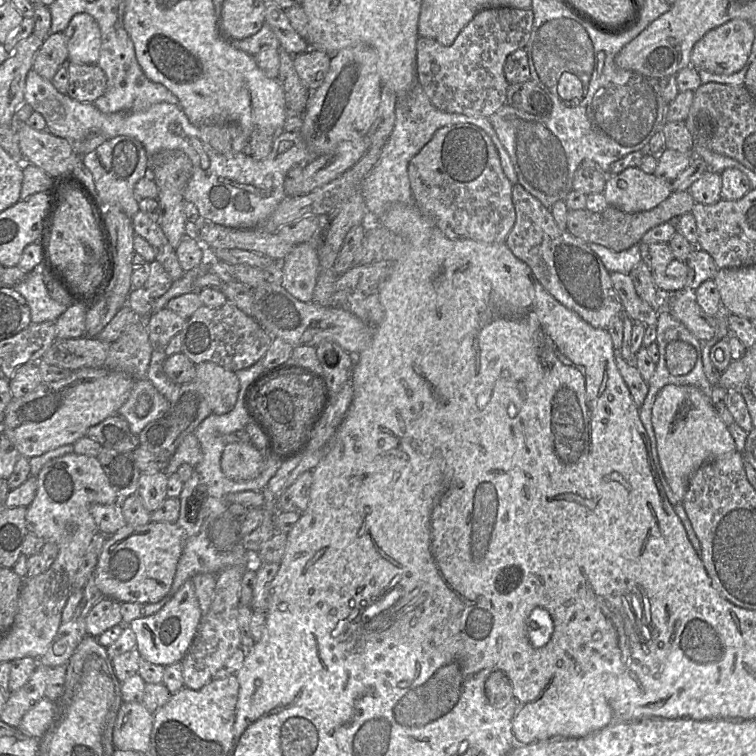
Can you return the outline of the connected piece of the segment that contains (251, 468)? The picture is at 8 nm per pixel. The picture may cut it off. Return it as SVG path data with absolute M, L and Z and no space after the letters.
M243 442L226 445L221 456L221 469L228 478L246 481L256 478L261 473L265 453L254 446Z

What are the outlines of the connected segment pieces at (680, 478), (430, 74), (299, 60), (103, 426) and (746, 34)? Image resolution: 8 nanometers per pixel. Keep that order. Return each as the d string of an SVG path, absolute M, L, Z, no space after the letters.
M665 385L652 406L656 450L664 479L675 499L682 502L691 476L704 464L736 450L727 425L710 400L696 387Z
M485 8L474 15L449 46L419 36L416 44L417 83L441 111L490 117L507 102L510 84L504 74L504 64L509 54L527 45L533 20L531 9Z
M308 50L293 56L294 68L302 83L310 90L319 87L324 81L331 64L332 55Z
M118 414L89 428L86 437L119 452L132 452L139 446L138 435L131 432L128 422Z
M733 19L707 32L693 47L691 66L713 74L733 74L746 63L755 37L754 25Z

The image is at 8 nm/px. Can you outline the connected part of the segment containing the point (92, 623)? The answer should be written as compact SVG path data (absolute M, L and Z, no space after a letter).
M104 597L97 602L86 617L87 633L98 637L109 628L122 623L120 602Z

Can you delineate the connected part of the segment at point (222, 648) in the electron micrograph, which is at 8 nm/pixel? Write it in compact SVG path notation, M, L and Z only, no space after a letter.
M242 564L228 566L216 575L216 586L209 610L202 614L196 634L180 661L184 687L199 690L211 680L227 659L242 647L242 634L238 624L238 607L241 598Z

